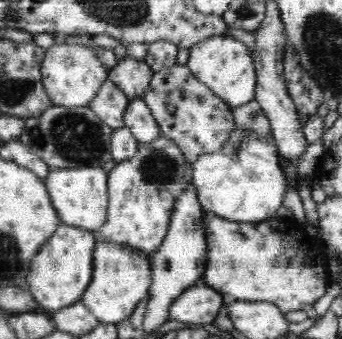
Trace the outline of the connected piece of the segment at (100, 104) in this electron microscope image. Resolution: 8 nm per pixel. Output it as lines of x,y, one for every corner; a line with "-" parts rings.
107,79
88,107
99,119
103,120
103,123
112,129
119,129
119,127
126,126
123,121
123,113
127,109
129,101
127,94
115,82

